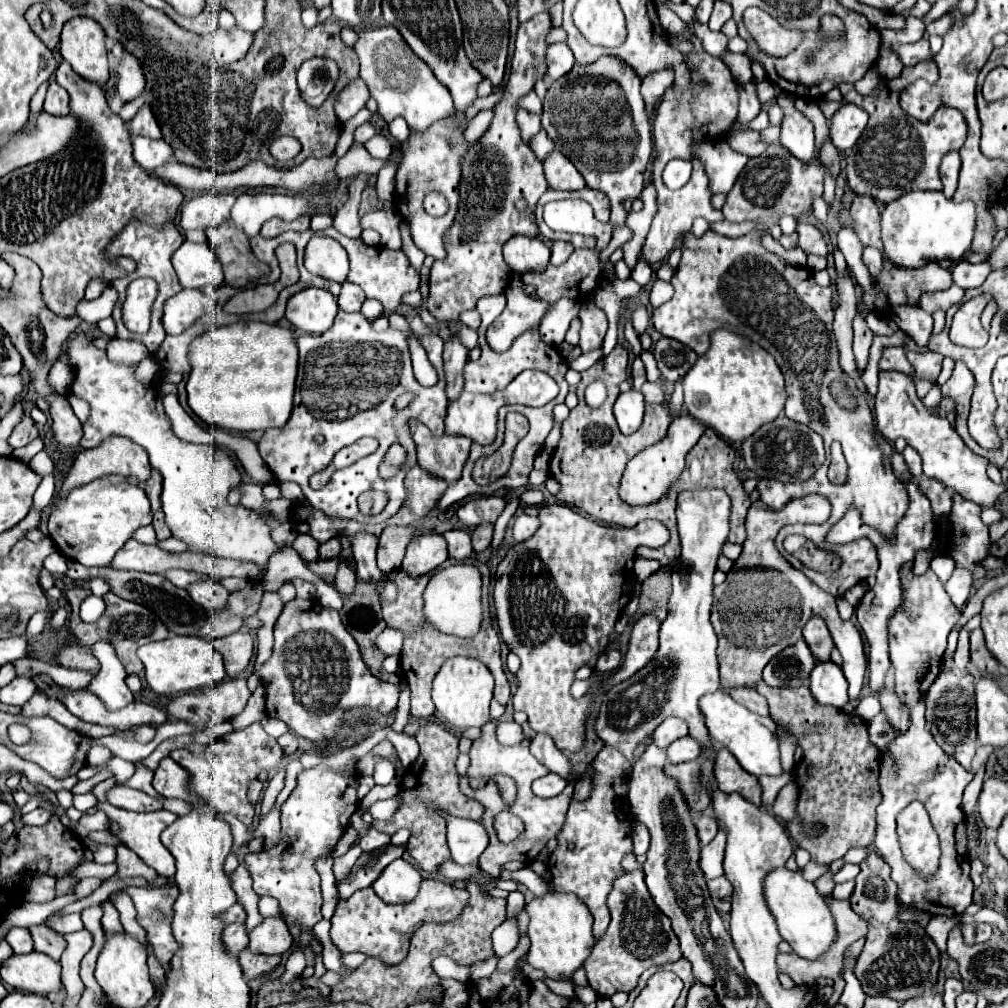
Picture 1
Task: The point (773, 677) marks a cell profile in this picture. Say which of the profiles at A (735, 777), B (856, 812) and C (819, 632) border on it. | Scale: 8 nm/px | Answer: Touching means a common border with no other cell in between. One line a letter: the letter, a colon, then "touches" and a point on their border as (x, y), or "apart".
A: apart
B: touches (782, 687)
C: touches (810, 649)

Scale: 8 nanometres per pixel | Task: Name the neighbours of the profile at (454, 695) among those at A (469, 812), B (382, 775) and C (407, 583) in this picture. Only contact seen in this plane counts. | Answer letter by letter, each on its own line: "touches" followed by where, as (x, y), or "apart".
A: touches (453, 730)
B: apart
C: touches (463, 656)

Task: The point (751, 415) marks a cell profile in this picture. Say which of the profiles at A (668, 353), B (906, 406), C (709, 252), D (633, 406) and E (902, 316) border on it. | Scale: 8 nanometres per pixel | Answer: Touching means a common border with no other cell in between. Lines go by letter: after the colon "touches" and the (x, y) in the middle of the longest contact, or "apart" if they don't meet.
A: touches (690, 368)
B: apart
C: touches (758, 345)
D: apart
E: apart

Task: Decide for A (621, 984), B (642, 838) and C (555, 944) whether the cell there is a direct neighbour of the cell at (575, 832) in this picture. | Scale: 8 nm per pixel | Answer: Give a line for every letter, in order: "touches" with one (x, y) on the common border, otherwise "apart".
A: touches (607, 907)
B: touches (631, 836)
C: touches (582, 903)

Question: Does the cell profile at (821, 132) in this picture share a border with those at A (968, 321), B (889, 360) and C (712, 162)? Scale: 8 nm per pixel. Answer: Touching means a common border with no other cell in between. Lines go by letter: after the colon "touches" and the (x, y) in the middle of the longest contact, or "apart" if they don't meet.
A: apart
B: apart
C: apart

